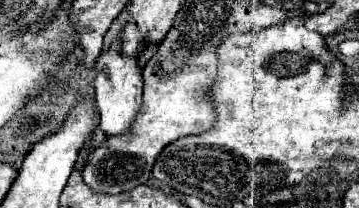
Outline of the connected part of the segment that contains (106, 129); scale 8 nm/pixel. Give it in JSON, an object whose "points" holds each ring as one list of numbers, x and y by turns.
{"points":[[112,44,108,52,102,52,96,58,94,70,96,70,94,90,96,90,96,106,100,110,100,130,108,136,124,134,128,126,134,122,138,108,142,104,142,70,138,66,138,60,118,54,118,44]]}

